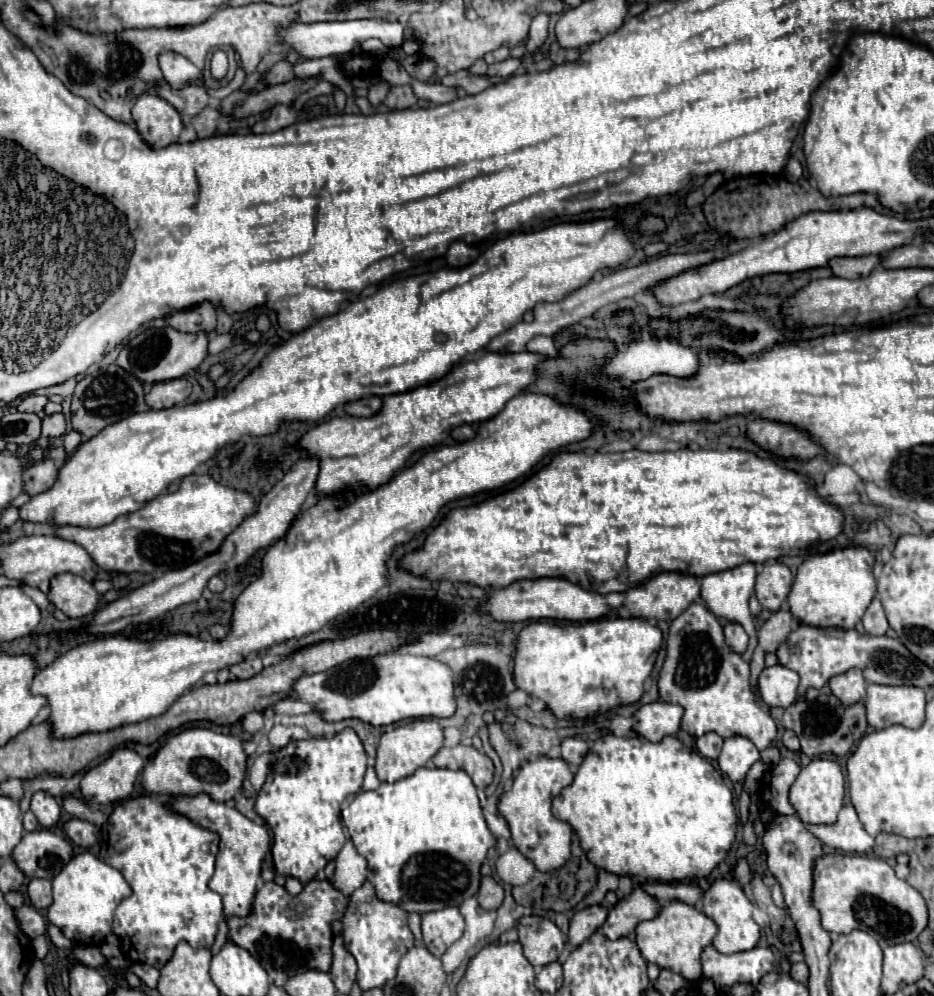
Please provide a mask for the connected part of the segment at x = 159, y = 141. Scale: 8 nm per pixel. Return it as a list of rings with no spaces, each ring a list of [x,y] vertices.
[[[142,94],[132,108],[132,116],[136,130],[154,148],[164,148],[178,142],[182,132],[180,114],[164,98],[156,94]]]

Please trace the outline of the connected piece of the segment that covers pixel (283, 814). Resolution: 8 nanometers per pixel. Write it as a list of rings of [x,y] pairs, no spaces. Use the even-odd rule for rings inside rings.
[[[344,728],[332,738],[308,738],[298,740],[294,744],[288,744],[286,748],[280,748],[272,754],[276,762],[272,762],[272,772],[266,778],[266,784],[258,792],[256,800],[256,812],[264,818],[264,822],[274,832],[274,844],[272,844],[272,858],[276,872],[294,876],[300,882],[312,880],[330,860],[336,858],[340,848],[344,846],[344,830],[340,820],[340,806],[350,796],[360,792],[362,780],[366,774],[366,752],[358,738],[358,734],[352,728]]]

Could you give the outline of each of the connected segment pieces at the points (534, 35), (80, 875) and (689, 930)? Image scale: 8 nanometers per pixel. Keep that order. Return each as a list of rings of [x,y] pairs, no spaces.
[[[538,14],[534,20],[532,20],[532,26],[530,26],[530,40],[528,40],[528,52],[536,50],[538,46],[542,46],[542,42],[546,40],[548,36],[548,14]]]
[[[80,852],[72,856],[72,860],[62,868],[58,876],[52,878],[52,894],[54,902],[48,908],[48,922],[58,926],[66,938],[74,944],[92,944],[100,946],[106,936],[112,932],[114,910],[132,892],[126,880],[112,866],[104,864],[90,852]]]
[[[674,900],[662,908],[658,918],[650,922],[640,922],[636,926],[636,944],[646,962],[656,964],[658,968],[672,970],[686,980],[698,980],[702,976],[700,954],[708,944],[712,944],[716,932],[718,926],[704,912]]]

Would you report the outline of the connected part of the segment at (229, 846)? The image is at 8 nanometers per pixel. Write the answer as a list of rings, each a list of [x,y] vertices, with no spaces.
[[[200,794],[194,798],[180,796],[172,802],[172,808],[190,820],[198,822],[208,830],[216,830],[220,834],[220,852],[216,856],[216,872],[210,880],[210,888],[222,896],[224,916],[248,916],[252,912],[252,902],[256,896],[256,884],[260,880],[260,868],[266,852],[270,850],[270,836],[264,826],[254,824],[244,814],[234,808],[224,806],[222,802],[214,802],[210,796]]]

